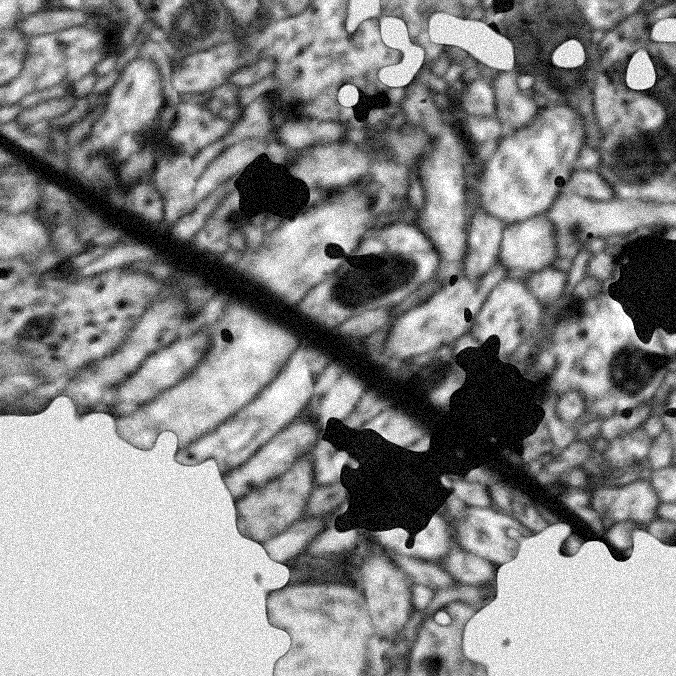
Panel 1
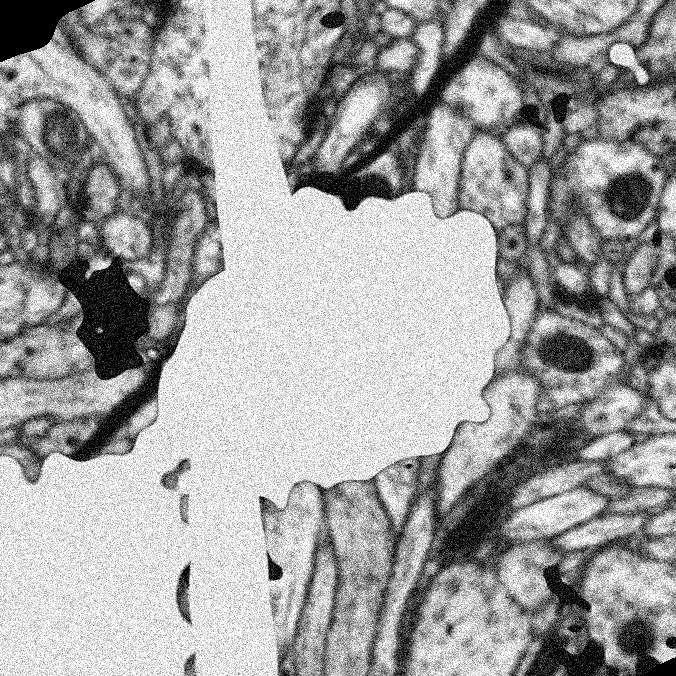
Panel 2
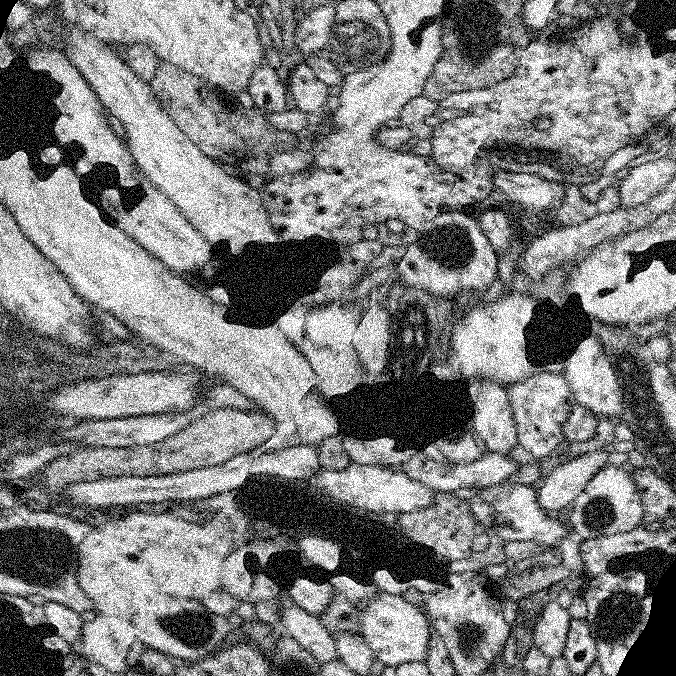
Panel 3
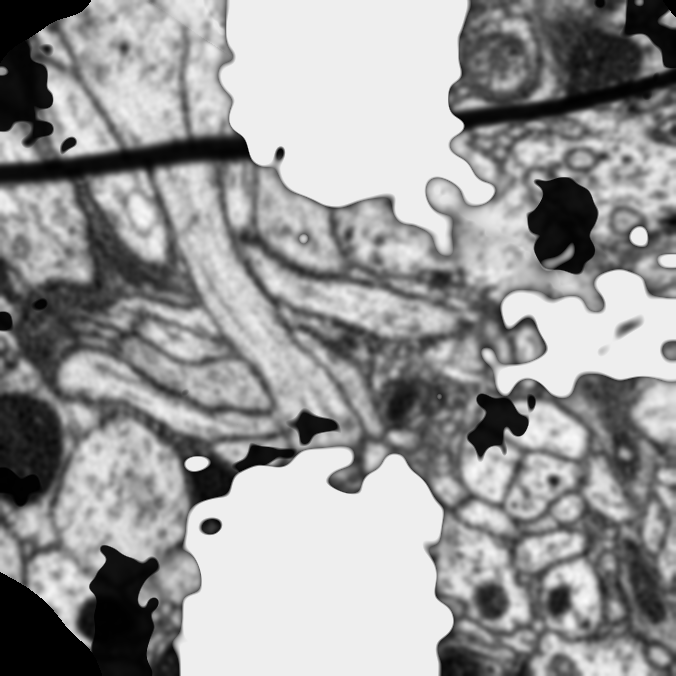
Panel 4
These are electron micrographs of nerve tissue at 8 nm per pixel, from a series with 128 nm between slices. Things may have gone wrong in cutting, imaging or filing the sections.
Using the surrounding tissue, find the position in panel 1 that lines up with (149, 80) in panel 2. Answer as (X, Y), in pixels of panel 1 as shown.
(307, 15)

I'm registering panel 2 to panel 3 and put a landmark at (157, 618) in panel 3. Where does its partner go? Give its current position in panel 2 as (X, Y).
(539, 673)

